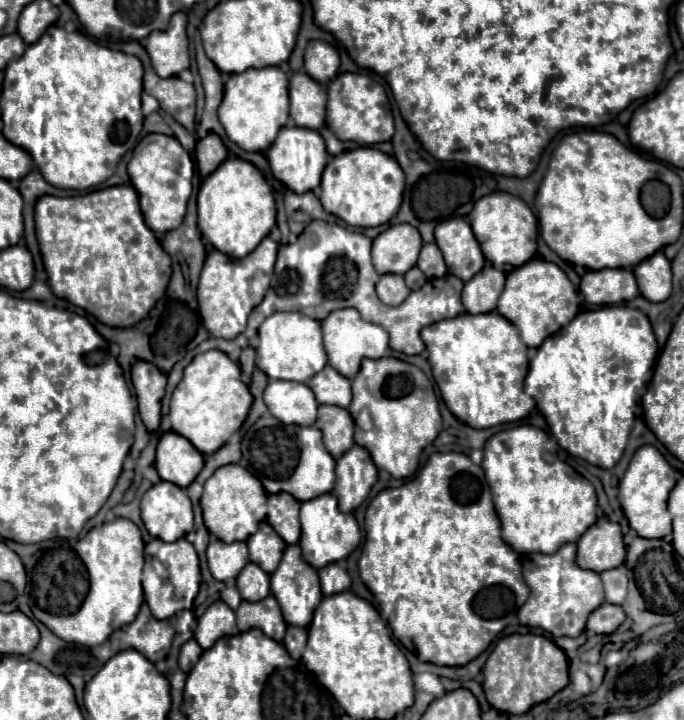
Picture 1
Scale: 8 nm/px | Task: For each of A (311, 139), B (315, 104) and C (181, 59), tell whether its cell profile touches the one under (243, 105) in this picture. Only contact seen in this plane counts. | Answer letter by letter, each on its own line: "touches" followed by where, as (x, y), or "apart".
A: touches (276, 136)
B: touches (288, 99)
C: apart

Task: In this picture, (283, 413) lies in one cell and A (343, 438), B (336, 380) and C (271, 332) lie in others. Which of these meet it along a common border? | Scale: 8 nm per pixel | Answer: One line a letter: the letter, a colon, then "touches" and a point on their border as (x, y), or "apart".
A: touches (316, 414)
B: touches (313, 393)
C: touches (288, 380)

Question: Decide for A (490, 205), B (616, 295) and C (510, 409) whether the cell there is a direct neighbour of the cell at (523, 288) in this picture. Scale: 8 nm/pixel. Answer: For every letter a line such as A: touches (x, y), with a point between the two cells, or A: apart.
A: touches (522, 264)
B: touches (579, 295)
C: touches (516, 327)

